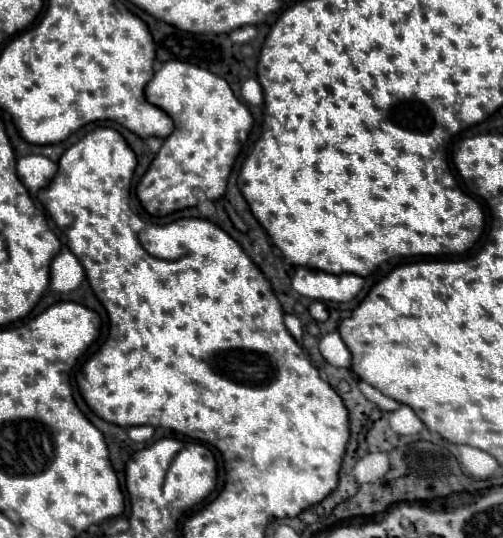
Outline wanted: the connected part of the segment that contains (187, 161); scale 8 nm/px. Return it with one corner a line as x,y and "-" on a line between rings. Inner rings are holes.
182,61
164,63
146,85
146,97
148,103
168,113
174,121
172,135
162,141
158,155
136,185
136,195
146,213
162,217
194,207
200,193
210,201
222,197
230,169
252,129
254,119
248,107
234,97
222,77

